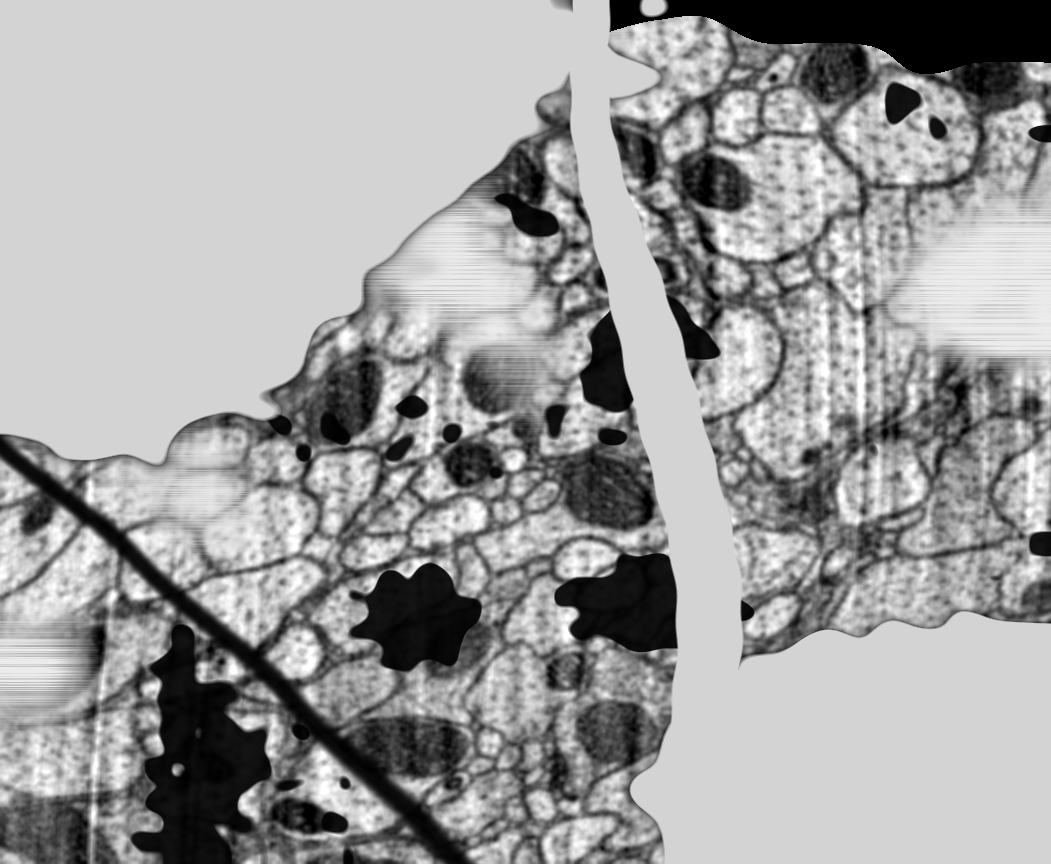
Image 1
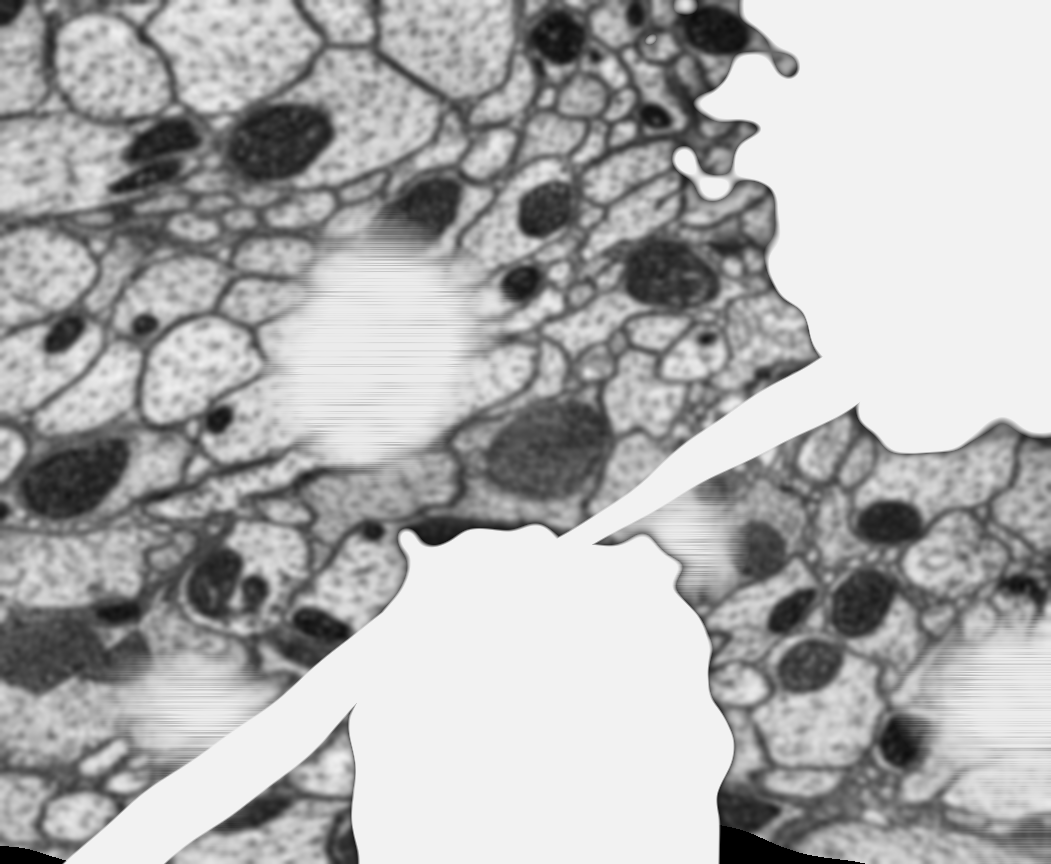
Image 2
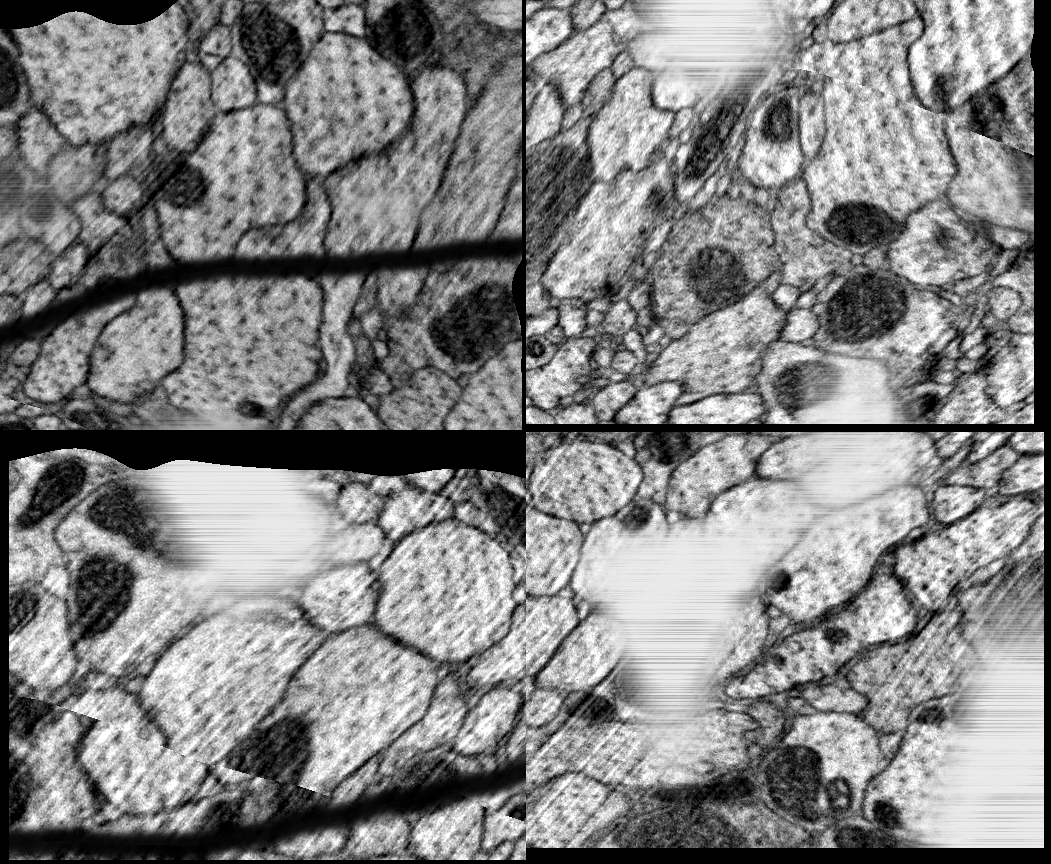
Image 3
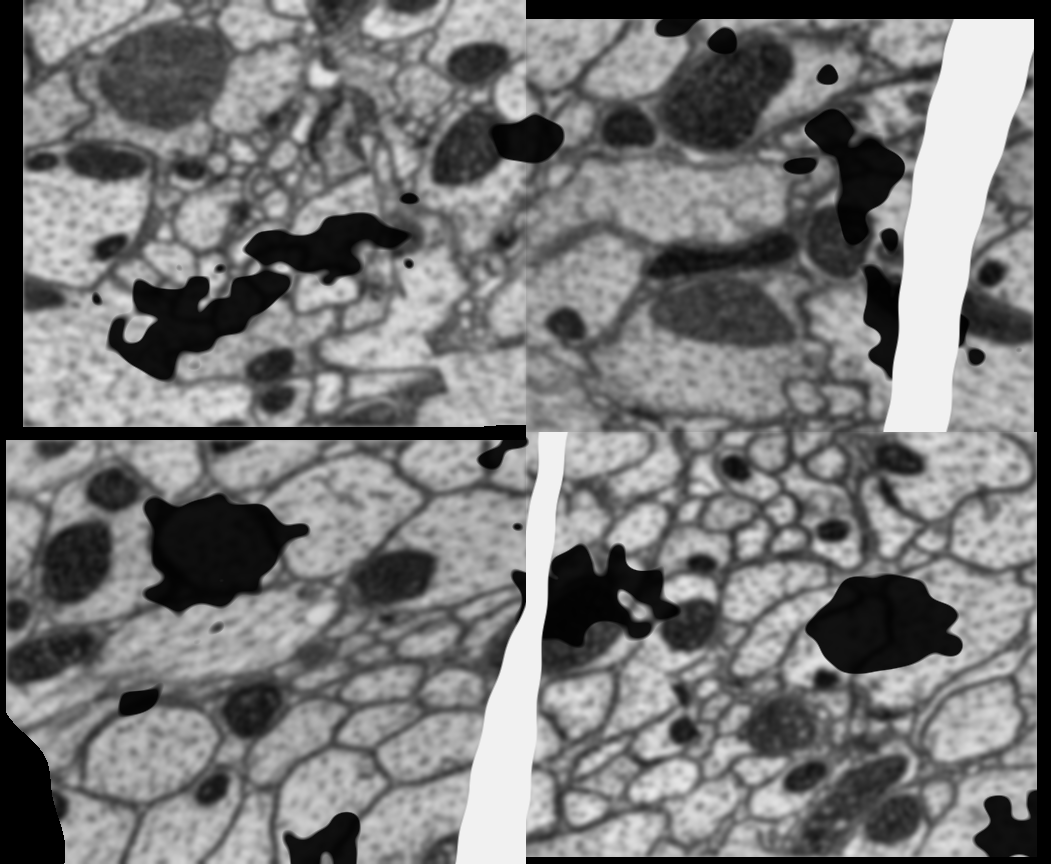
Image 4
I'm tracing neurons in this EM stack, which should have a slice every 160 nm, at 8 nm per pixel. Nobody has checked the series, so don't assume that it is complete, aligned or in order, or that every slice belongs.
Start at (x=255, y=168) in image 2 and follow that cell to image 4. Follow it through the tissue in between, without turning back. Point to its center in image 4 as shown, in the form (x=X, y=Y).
(x=482, y=543)

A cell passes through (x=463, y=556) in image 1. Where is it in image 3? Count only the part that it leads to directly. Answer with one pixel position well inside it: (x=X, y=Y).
(x=547, y=117)

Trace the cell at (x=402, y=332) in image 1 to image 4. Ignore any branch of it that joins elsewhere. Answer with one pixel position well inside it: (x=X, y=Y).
(x=639, y=530)

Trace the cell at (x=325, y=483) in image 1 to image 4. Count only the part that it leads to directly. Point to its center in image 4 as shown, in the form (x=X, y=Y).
(x=581, y=703)

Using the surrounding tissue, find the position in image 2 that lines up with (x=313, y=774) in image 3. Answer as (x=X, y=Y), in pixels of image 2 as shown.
(x=342, y=149)

